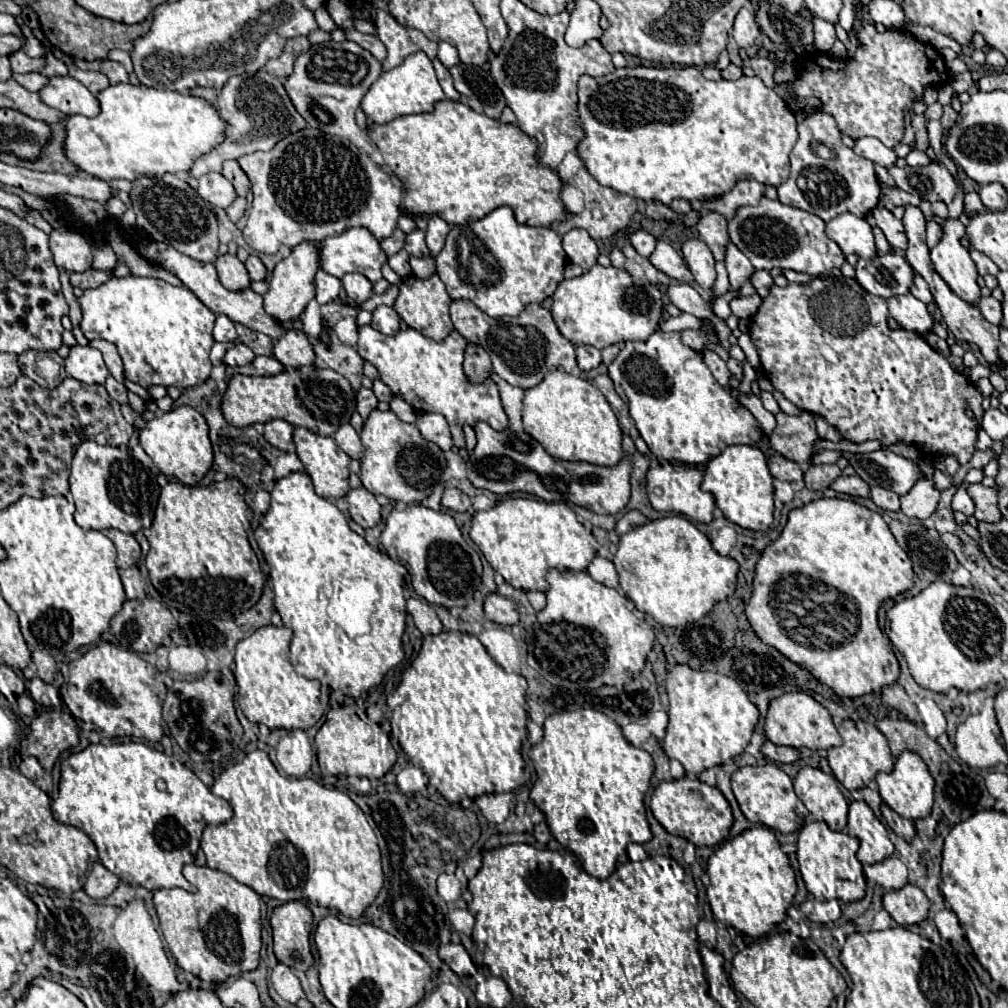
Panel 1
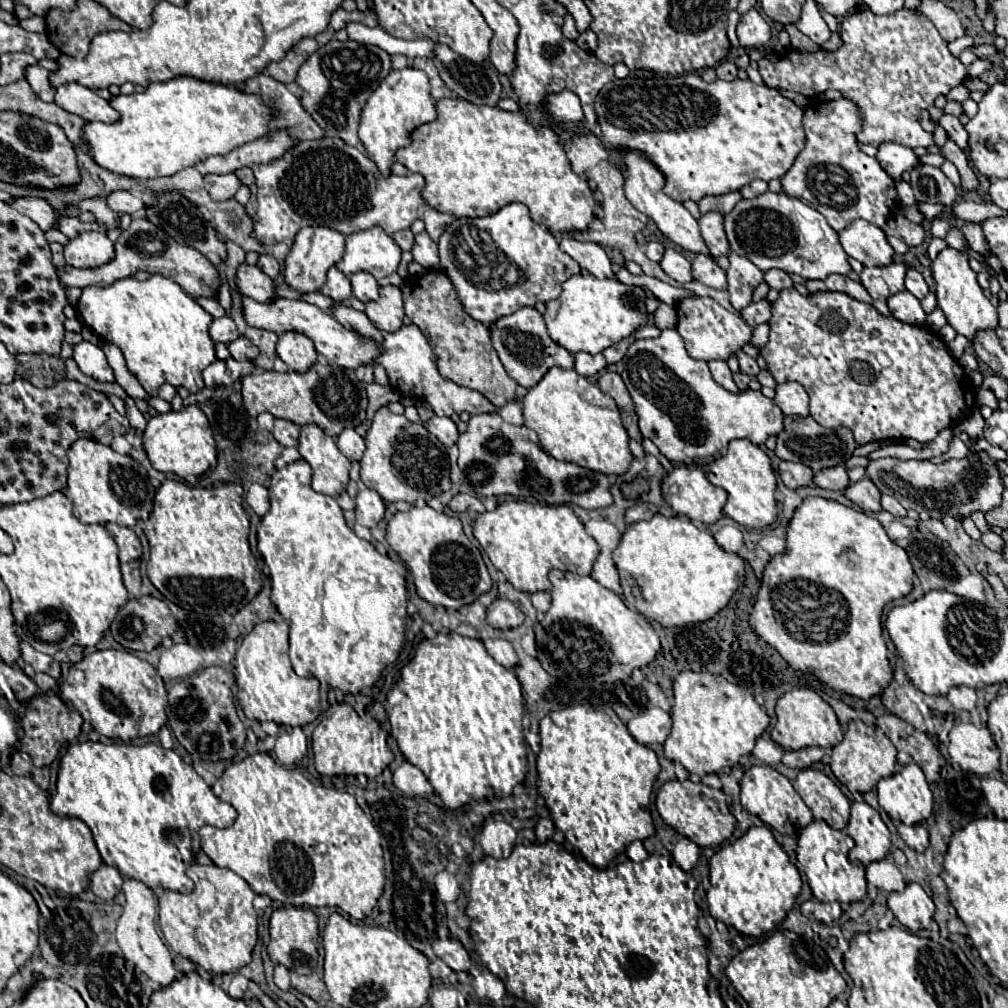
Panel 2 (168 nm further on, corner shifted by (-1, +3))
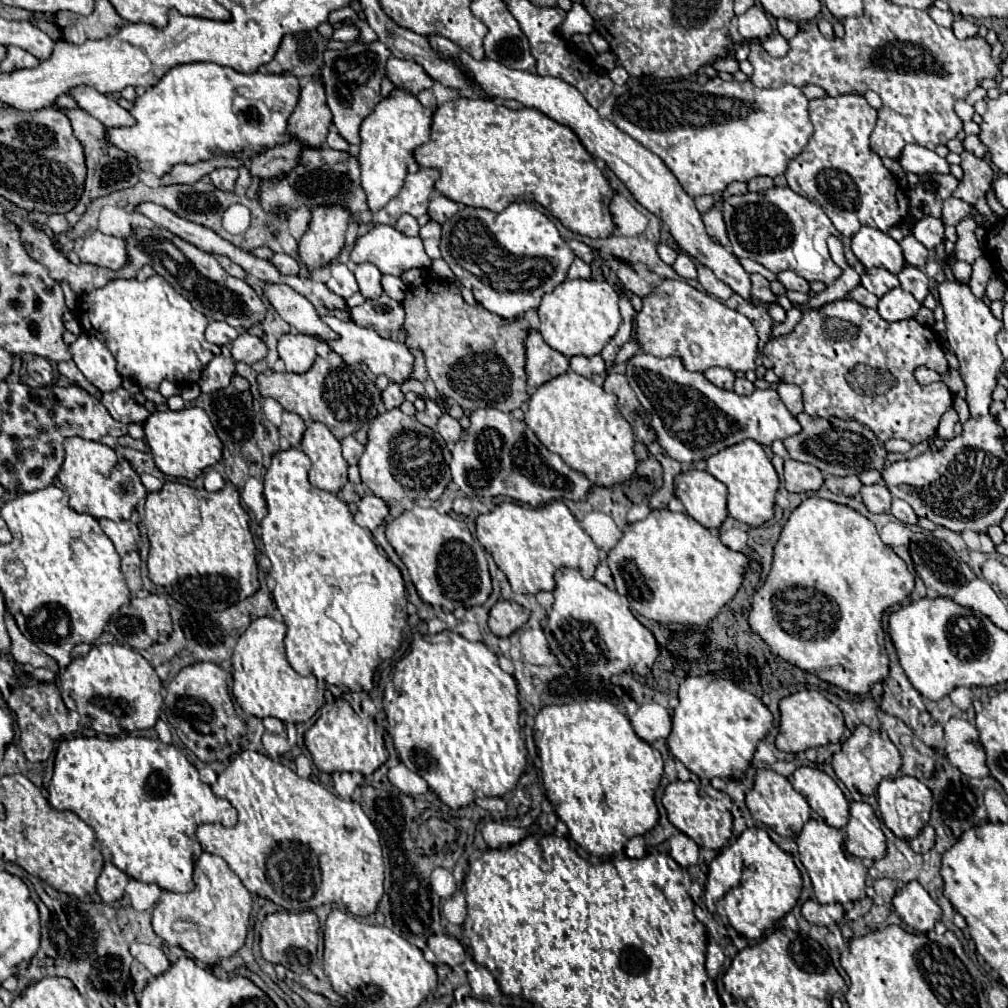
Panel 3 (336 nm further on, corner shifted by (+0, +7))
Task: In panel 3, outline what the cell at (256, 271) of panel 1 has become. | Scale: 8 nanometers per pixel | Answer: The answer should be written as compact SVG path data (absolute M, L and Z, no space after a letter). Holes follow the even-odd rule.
M274 253L274 257L270 259L270 263L284 275L298 275L300 273L300 265L296 259L292 259L286 253Z

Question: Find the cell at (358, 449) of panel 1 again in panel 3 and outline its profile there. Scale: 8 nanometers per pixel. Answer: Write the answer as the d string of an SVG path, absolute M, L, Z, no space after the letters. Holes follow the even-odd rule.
M354 435L342 439L342 453L344 453L344 459L348 461L348 465L356 465L362 451L364 451L364 445L360 445Z

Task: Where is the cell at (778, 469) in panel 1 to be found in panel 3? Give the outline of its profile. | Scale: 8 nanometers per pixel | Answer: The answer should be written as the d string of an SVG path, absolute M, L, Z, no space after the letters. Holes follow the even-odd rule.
M794 459L784 461L784 479L786 479L786 489L790 493L818 491L824 485L824 475L818 467Z

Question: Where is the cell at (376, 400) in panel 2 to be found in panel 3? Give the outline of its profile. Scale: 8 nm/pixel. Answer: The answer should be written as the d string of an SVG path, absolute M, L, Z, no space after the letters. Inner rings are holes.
M390 383L384 391L382 391L382 401L386 405L386 409L394 409L394 407L400 407L402 401L404 401L404 393L400 391L400 385L394 385Z

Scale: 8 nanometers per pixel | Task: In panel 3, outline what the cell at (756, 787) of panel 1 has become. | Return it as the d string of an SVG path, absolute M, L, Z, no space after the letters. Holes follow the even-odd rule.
M758 769L756 771L754 787L752 787L752 791L746 793L746 805L756 821L768 825L772 831L776 831L782 837L796 837L812 813L806 799L794 791L790 781L786 777L774 773L772 769Z

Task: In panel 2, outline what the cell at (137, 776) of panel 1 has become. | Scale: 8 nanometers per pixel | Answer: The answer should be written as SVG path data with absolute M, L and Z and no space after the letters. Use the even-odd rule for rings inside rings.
M87 741L87 743L75 743L67 749L67 753L61 757L61 765L59 765L59 779L57 779L57 793L55 797L51 799L51 811L59 817L77 817L81 819L93 833L95 837L95 843L97 843L97 849L103 857L103 863L119 869L119 873L123 877L131 877L131 879L137 879L141 883L145 883L147 887L155 889L155 887L161 887L161 889L171 889L171 891L179 891L179 893L189 893L193 891L193 881L185 875L185 869L193 863L193 841L197 839L197 829L201 829L203 825L217 825L217 827L229 827L235 817L237 817L237 811L233 809L233 805L217 799L211 791L211 787L197 775L197 771L187 765L175 751L165 751L161 745L155 745L155 743L147 743L147 745L129 745L129 743L113 743L113 745L103 745L103 743L93 743L93 741Z

